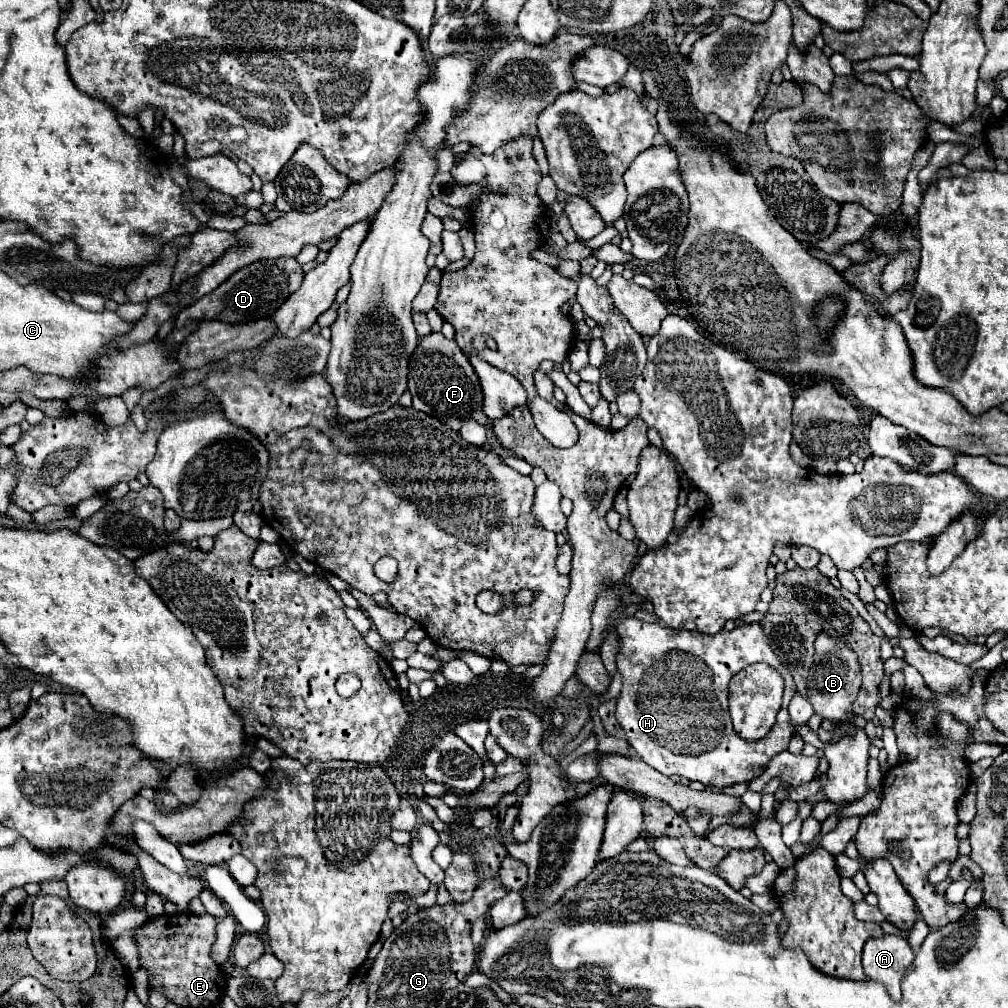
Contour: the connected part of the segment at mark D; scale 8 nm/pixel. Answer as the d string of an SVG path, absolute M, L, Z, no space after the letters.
M294 257L290 259L264 259L256 261L248 267L242 267L236 271L228 281L224 281L218 289L212 293L200 297L190 307L184 307L176 321L174 329L182 329L188 321L230 321L230 323L242 323L242 321L258 321L262 317L272 315L290 293L294 293L302 283L302 267L296 263Z

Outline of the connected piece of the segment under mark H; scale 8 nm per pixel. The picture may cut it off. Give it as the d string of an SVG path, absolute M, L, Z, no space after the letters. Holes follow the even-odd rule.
M626 617L618 621L616 631L620 645L616 667L622 675L616 719L644 763L664 775L682 775L690 781L726 787L762 775L768 761L788 749L792 723L786 707L794 695L794 679L780 659L774 657L758 623L736 625L732 631L722 629L722 633L704 635ZM760 661L778 669L782 675L784 705L776 725L762 741L742 741L734 733L728 715L728 683L740 669Z

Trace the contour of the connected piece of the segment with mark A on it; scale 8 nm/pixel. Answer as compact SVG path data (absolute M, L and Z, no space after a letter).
M896 935L868 939L862 953L866 977L882 983L894 1001L900 1001L900 979L912 961L914 953L908 941Z

